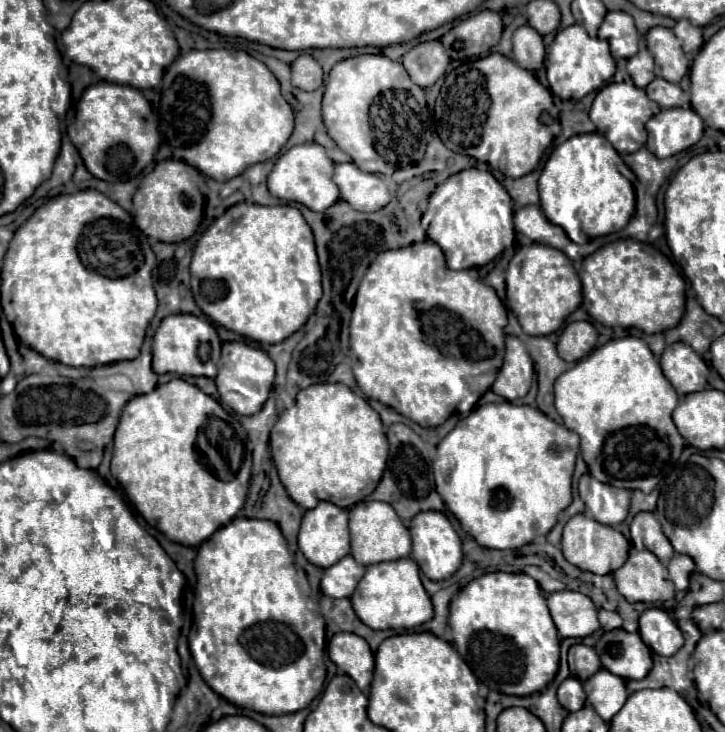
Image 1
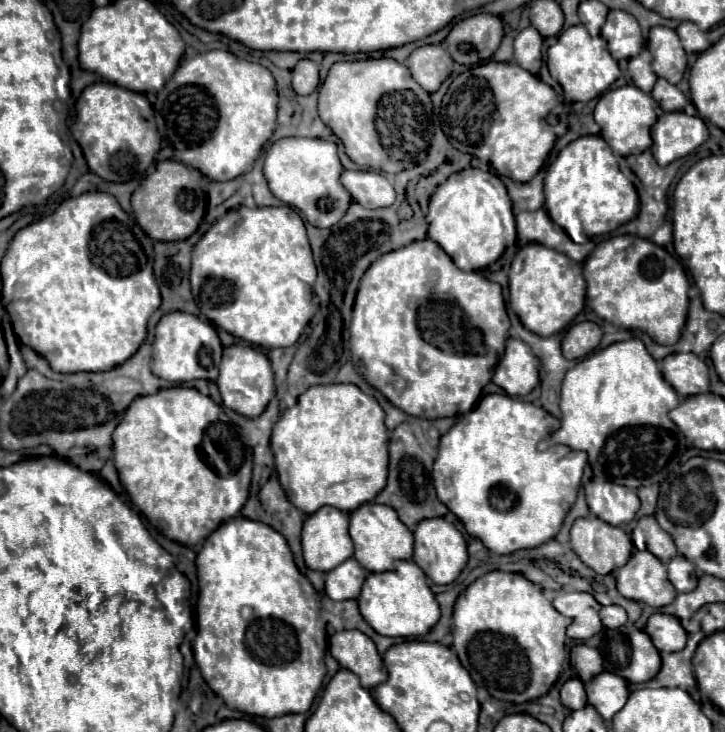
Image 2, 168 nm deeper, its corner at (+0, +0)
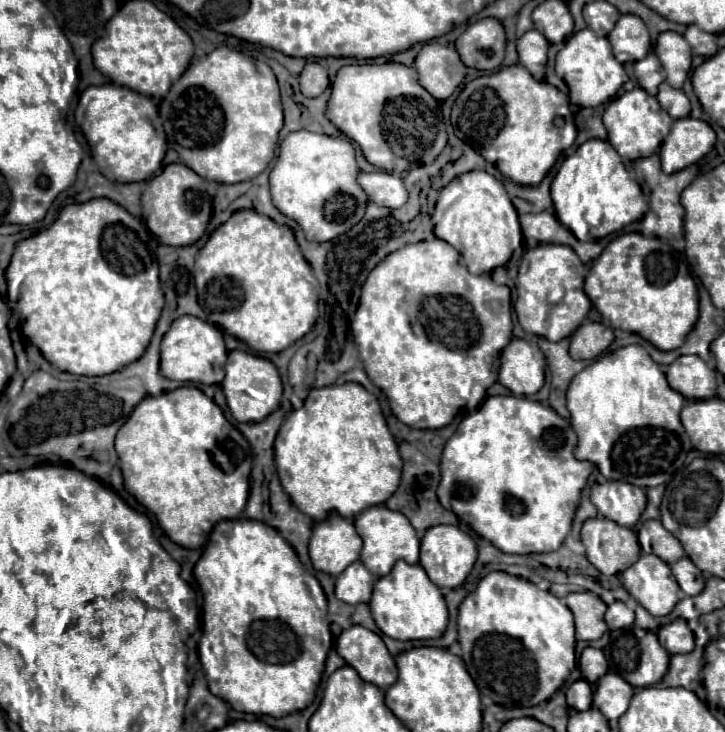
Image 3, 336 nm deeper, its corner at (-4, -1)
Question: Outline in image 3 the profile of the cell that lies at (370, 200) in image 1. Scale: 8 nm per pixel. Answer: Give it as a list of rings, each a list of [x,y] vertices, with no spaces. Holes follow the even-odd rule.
[[[375,171],[375,173],[359,173],[359,185],[369,195],[369,201],[397,209],[407,203],[407,189],[403,185],[403,179],[399,175],[391,175],[387,171]]]

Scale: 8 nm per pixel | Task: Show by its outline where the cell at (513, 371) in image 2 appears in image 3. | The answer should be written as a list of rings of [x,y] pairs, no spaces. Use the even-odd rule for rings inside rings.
[[[513,337],[501,353],[499,383],[515,395],[533,395],[545,381],[545,357],[541,349],[525,339]]]

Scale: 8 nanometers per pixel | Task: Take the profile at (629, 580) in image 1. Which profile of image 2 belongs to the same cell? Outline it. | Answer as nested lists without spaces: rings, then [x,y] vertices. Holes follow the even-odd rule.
[[[635,550],[631,560],[615,572],[615,580],[621,596],[653,608],[671,604],[677,594],[667,578],[667,566],[648,550]]]

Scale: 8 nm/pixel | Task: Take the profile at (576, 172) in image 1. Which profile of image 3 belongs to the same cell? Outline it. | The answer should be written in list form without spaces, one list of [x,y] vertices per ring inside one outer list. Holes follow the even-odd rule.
[[[601,139],[585,141],[571,157],[563,161],[551,183],[551,199],[559,221],[567,225],[579,241],[607,237],[625,225],[639,221],[647,211],[647,201],[641,187],[630,176],[611,143]]]

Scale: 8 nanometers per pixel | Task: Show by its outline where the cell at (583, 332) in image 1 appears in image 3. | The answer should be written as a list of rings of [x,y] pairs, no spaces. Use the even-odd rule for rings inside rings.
[[[583,323],[571,335],[571,357],[573,359],[595,359],[613,341],[613,331],[601,323]]]

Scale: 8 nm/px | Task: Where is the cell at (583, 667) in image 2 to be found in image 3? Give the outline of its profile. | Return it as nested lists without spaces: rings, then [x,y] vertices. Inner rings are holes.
[[[585,647],[581,653],[581,659],[579,659],[579,667],[581,667],[583,677],[589,683],[595,683],[599,677],[603,677],[607,673],[607,659],[601,649]]]

